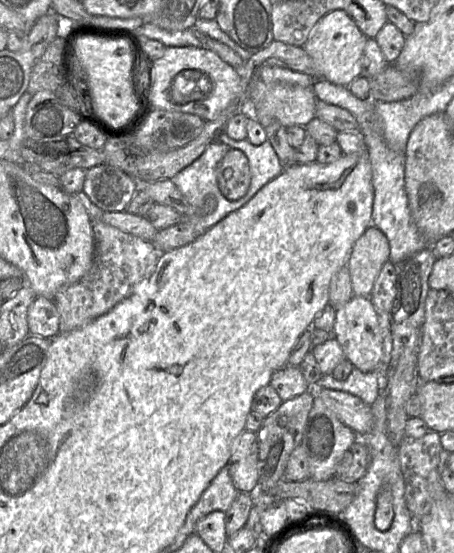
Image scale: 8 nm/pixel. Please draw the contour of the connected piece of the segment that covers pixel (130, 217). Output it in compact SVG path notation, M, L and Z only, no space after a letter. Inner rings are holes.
M83 191L72 195L76 196L81 201L92 220L100 220L123 232L149 242L153 241L158 232L145 216L134 215L126 211L103 211L94 205Z

